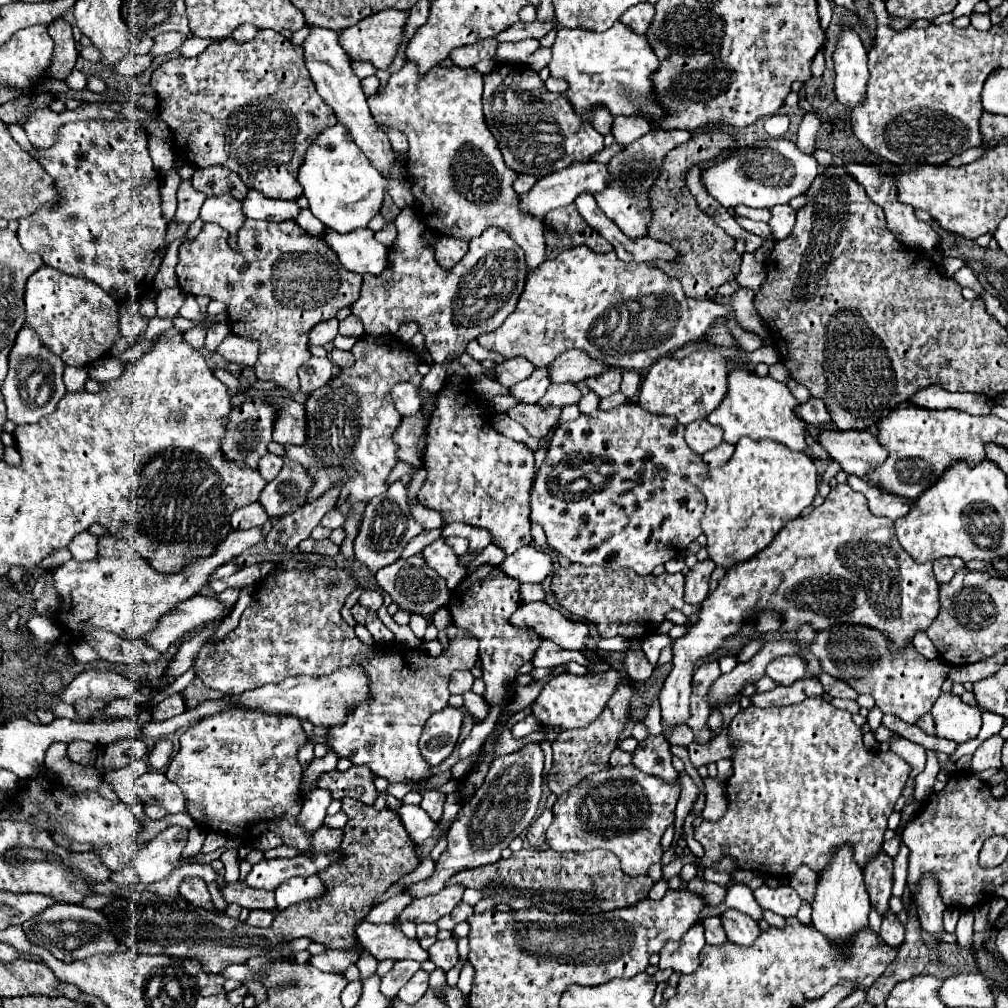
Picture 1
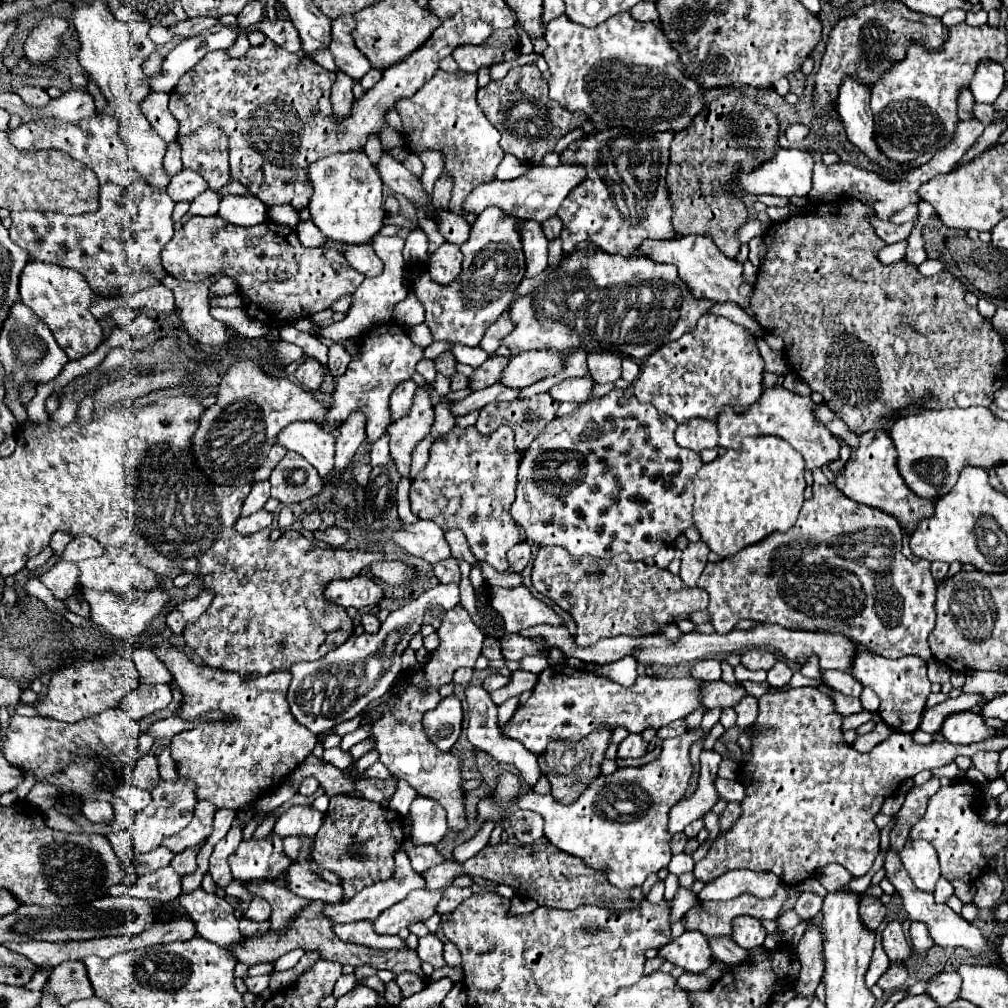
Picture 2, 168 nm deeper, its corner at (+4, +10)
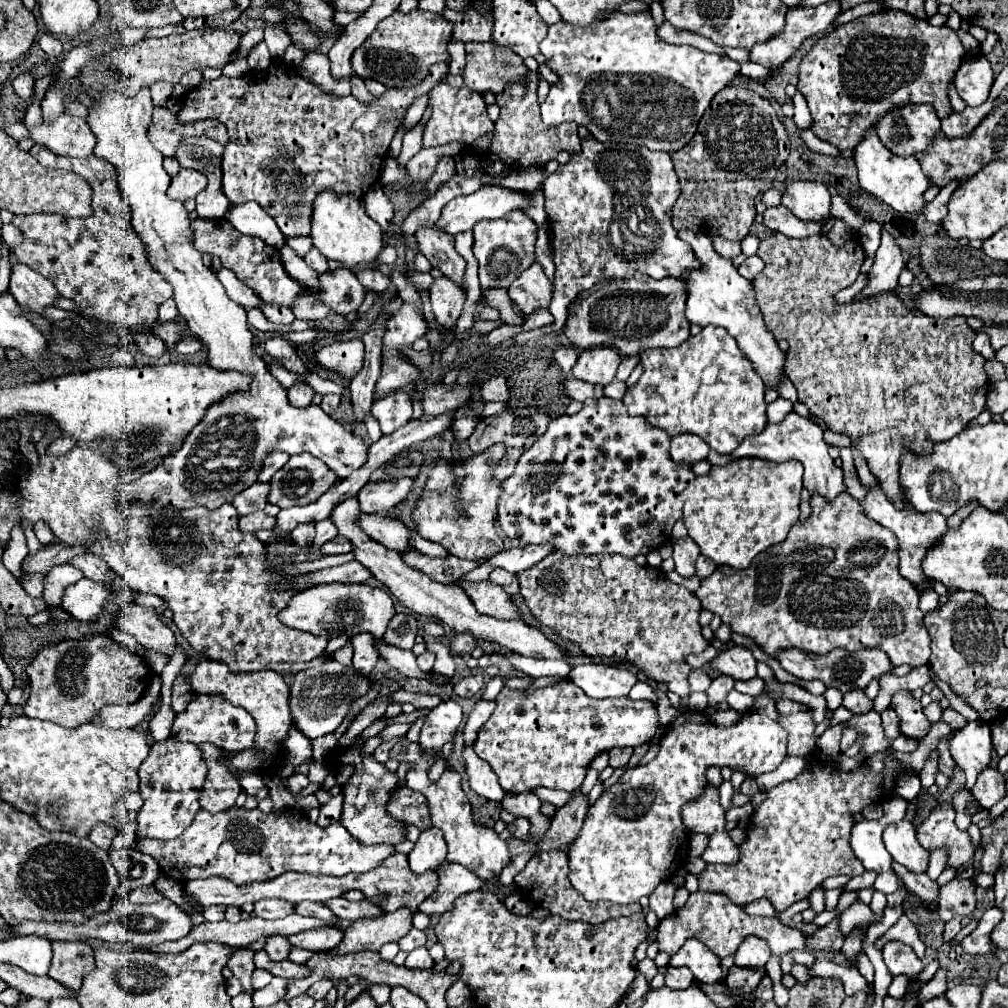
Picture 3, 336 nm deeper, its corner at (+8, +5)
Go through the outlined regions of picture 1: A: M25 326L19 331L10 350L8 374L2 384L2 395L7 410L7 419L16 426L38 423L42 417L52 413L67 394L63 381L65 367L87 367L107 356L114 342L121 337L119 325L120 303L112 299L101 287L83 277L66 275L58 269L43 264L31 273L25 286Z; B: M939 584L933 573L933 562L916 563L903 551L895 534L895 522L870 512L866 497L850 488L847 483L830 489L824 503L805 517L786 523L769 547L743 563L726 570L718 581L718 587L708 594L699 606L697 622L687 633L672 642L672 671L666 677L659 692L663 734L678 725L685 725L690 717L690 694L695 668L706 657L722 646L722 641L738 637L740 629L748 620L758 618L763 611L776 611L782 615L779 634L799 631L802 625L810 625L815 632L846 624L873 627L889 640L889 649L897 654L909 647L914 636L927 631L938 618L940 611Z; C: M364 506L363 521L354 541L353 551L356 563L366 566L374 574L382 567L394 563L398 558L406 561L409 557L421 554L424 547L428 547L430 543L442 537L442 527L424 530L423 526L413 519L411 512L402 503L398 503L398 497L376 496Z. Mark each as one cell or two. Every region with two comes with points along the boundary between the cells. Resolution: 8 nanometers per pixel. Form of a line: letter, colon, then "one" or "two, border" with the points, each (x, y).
A: two, border (25, 326), (29, 326), (66, 366)
B: one
C: two, border (424, 530), (417, 534), (401, 550), (399, 557)

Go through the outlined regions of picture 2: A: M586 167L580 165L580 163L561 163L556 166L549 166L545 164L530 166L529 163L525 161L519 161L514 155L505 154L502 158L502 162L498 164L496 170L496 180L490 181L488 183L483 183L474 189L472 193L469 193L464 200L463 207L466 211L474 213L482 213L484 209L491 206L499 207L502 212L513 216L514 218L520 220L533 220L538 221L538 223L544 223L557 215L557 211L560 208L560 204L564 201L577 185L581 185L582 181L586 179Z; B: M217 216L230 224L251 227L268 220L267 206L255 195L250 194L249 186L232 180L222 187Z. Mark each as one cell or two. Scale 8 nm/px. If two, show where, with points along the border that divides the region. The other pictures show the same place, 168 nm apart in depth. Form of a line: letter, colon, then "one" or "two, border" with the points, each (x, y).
A: two, border (531, 166), (524, 174), (515, 178), (496, 180)
B: two, border (249, 194), (223, 193), (220, 195)

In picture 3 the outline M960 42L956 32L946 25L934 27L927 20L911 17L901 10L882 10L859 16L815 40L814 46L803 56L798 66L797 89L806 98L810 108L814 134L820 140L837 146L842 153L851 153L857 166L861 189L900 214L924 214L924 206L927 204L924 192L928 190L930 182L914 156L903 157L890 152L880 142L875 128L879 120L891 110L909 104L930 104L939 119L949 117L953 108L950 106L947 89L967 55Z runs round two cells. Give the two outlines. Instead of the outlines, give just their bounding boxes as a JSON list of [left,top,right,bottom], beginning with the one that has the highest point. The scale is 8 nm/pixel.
[[797,10,967,154],[851,129,930,214]]

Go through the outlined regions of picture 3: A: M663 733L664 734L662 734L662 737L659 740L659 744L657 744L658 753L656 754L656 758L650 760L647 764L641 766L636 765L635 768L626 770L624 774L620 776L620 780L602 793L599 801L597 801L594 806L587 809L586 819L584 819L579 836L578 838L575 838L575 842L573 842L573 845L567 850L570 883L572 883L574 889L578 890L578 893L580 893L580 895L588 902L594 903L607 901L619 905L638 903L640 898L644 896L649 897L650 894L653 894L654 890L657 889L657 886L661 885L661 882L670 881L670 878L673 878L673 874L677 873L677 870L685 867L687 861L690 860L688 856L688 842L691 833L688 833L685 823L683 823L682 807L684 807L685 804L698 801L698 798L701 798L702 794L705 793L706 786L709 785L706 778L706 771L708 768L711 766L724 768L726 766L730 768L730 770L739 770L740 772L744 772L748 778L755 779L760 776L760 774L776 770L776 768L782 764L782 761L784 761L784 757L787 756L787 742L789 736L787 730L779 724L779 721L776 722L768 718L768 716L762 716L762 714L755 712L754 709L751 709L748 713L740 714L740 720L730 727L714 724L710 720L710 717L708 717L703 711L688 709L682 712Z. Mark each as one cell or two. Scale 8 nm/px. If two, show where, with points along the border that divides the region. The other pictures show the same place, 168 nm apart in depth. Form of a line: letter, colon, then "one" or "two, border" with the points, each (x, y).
A: one

